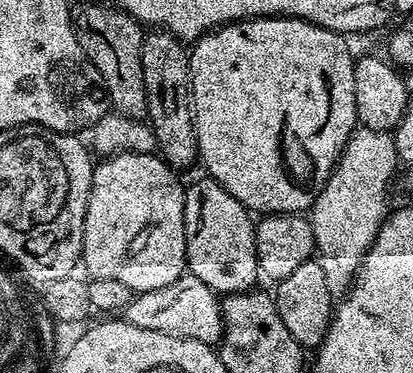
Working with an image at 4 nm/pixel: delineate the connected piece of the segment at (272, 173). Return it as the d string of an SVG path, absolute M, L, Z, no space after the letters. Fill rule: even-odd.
M257 16L236 20L233 24L224 24L222 28L204 32L198 40L194 41L189 59L191 62L191 112L195 115L198 159L201 164L203 160L204 166L207 167L206 175L216 180L225 190L229 190L229 194L233 194L237 202L244 204L248 212L276 216L303 214L310 209L315 202L316 194L323 189L323 183L335 168L339 155L349 142L359 119L357 102L353 94L356 57L351 56L351 48L347 45L347 40L348 37L344 33L325 30L308 20L298 20L292 16Z

